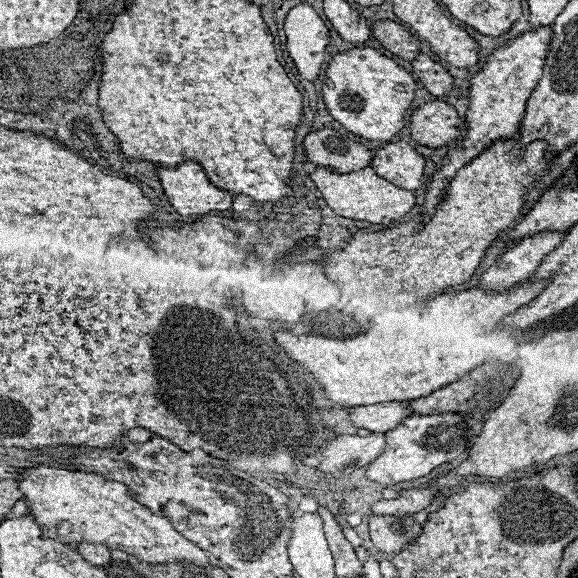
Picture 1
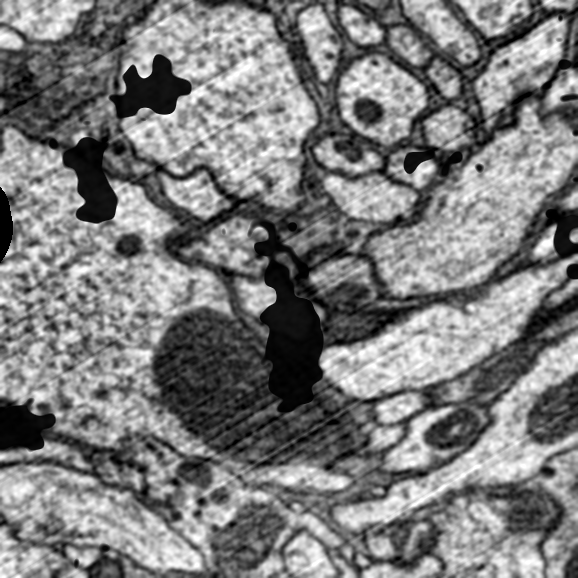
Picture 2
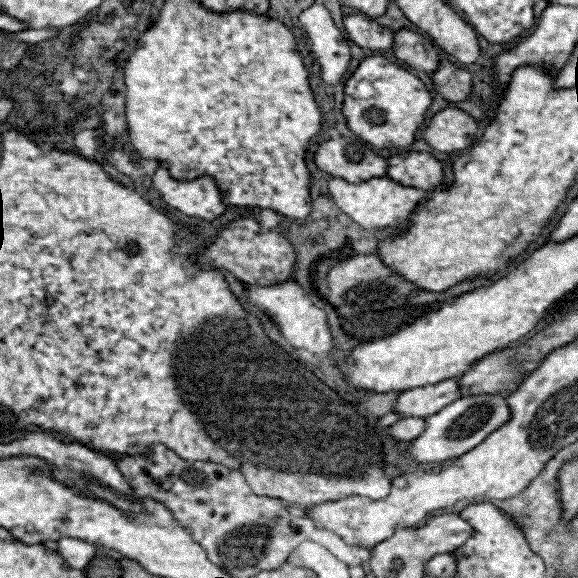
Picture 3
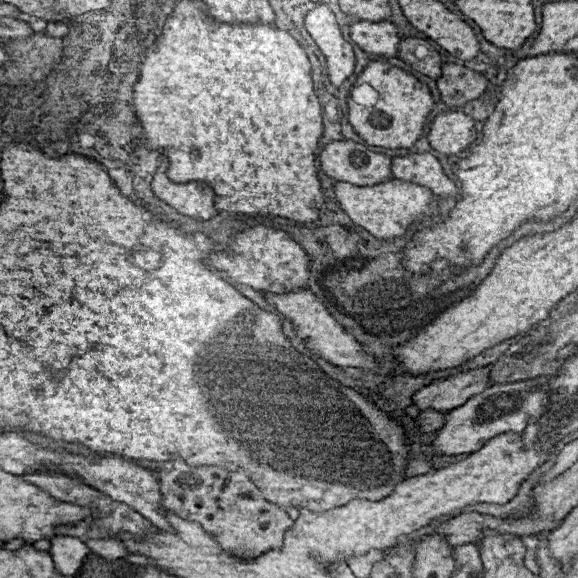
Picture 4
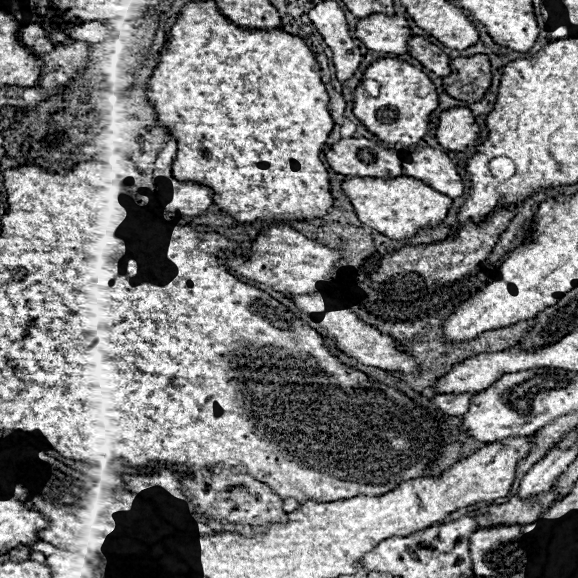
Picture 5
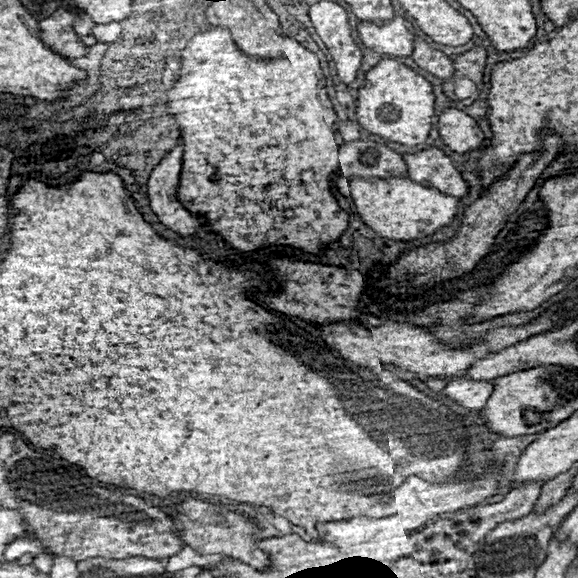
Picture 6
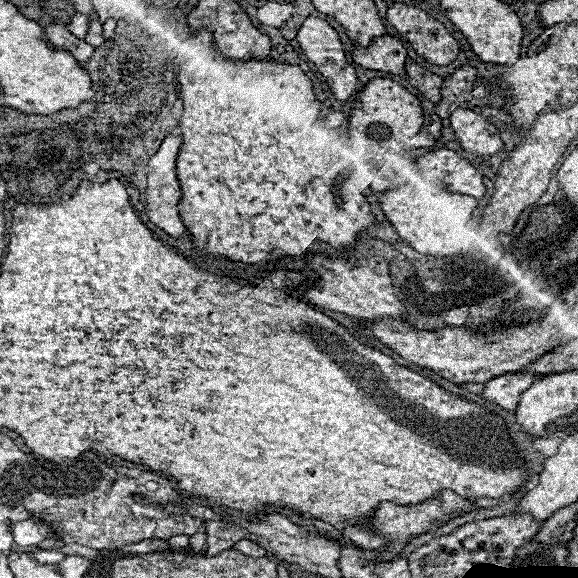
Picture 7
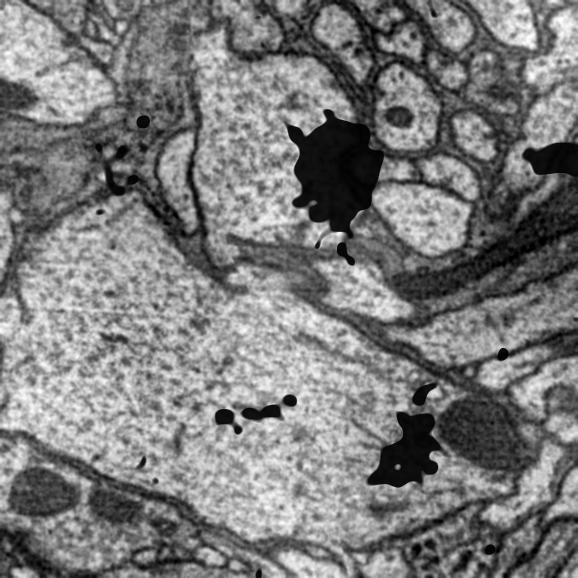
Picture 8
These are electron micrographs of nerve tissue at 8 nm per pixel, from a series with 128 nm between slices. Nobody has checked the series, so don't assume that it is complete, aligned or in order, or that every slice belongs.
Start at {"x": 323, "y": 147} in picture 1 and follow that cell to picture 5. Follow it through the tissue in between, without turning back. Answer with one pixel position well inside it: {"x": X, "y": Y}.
{"x": 358, "y": 158}

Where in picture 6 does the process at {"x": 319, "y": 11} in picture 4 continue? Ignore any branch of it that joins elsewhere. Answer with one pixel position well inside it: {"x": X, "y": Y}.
{"x": 330, "y": 21}

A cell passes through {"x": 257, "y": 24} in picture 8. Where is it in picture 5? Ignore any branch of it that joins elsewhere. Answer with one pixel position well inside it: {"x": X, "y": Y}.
{"x": 240, "y": 0}

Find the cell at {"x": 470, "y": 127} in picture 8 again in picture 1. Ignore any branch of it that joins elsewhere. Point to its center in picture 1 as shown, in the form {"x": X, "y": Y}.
{"x": 434, "y": 125}

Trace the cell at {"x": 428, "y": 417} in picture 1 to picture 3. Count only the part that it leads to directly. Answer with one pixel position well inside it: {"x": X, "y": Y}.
{"x": 453, "y": 431}

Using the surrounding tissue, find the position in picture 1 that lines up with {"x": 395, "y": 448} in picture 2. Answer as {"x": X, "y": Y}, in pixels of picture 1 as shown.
{"x": 403, "y": 449}

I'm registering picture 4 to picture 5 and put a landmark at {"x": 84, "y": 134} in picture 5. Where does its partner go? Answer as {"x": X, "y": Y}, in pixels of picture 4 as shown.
{"x": 84, "y": 126}

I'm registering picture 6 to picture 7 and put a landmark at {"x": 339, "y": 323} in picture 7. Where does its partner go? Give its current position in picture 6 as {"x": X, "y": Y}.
{"x": 326, "y": 338}

